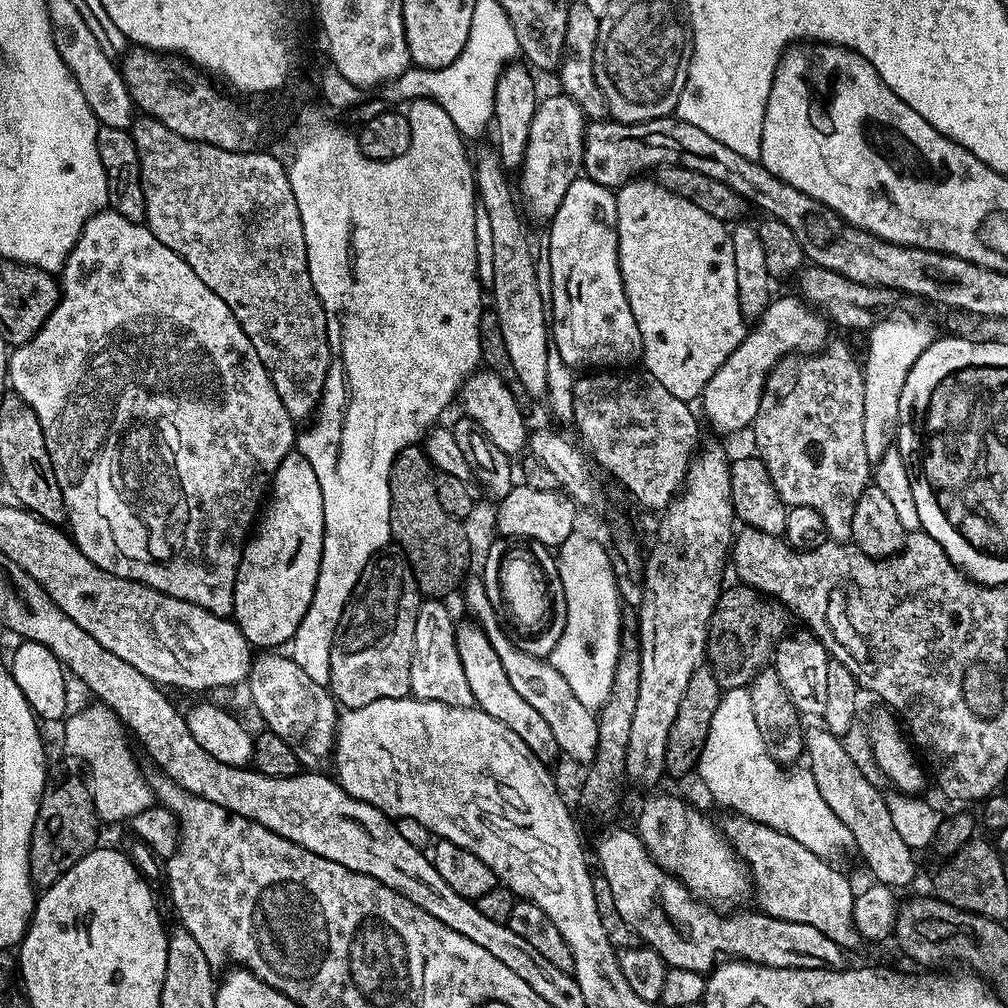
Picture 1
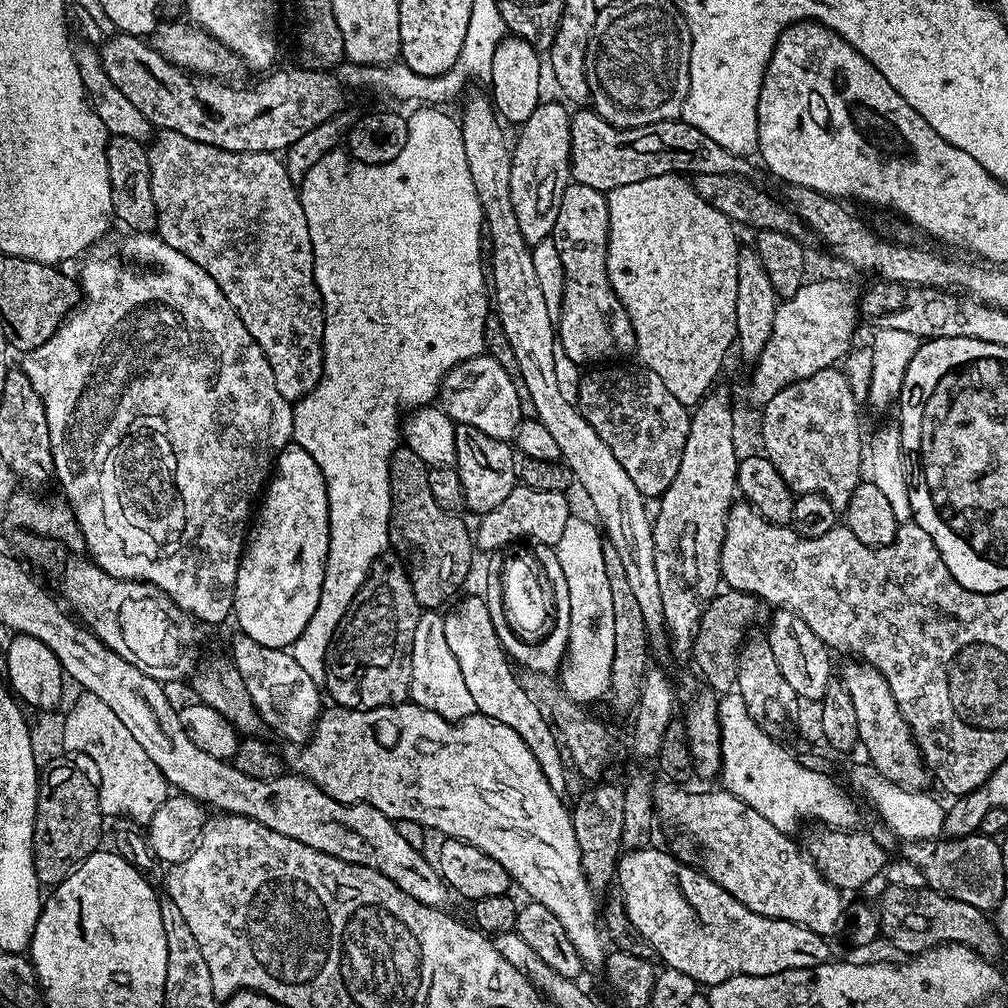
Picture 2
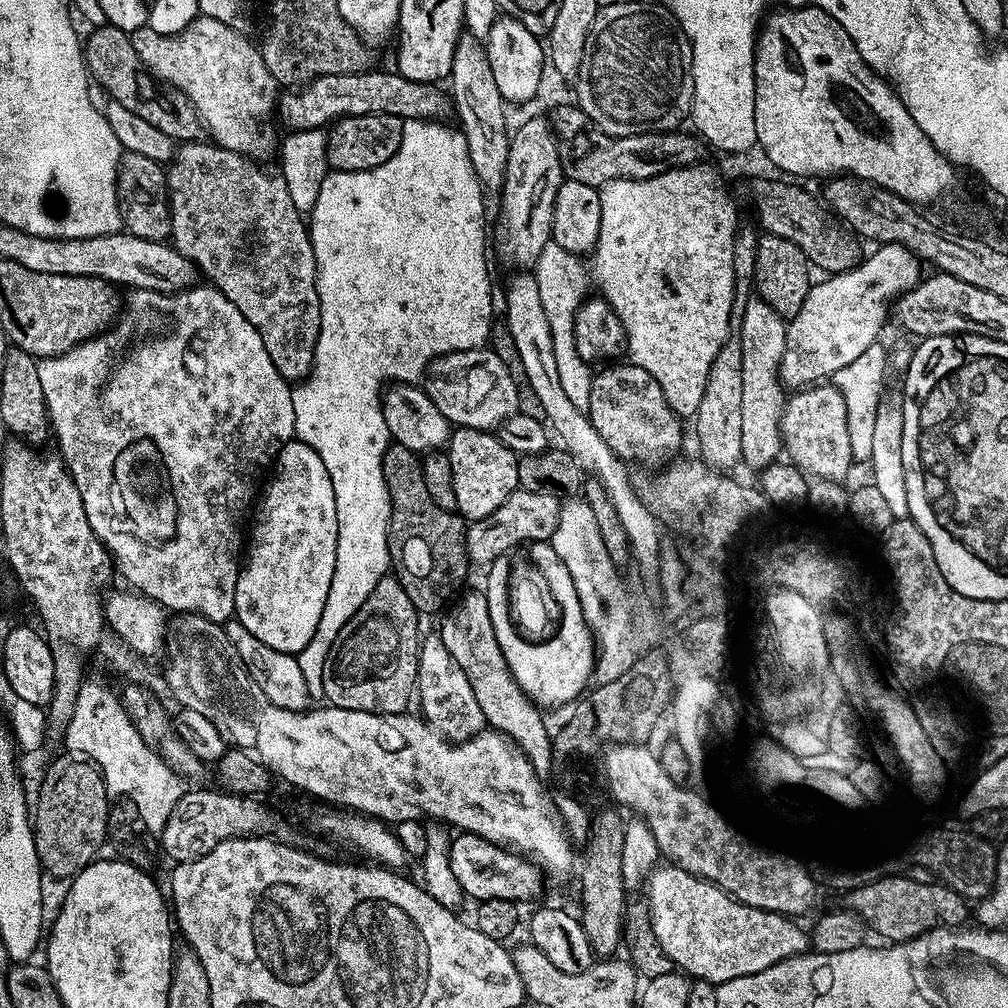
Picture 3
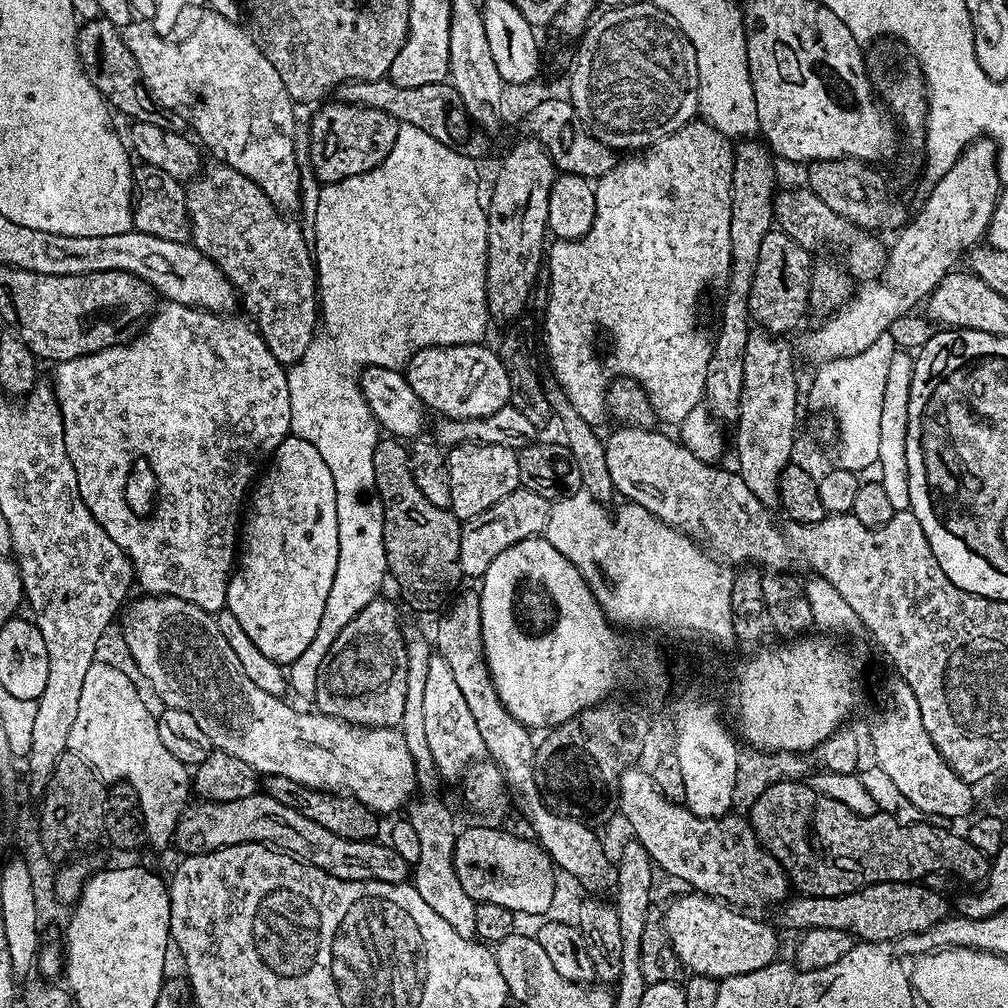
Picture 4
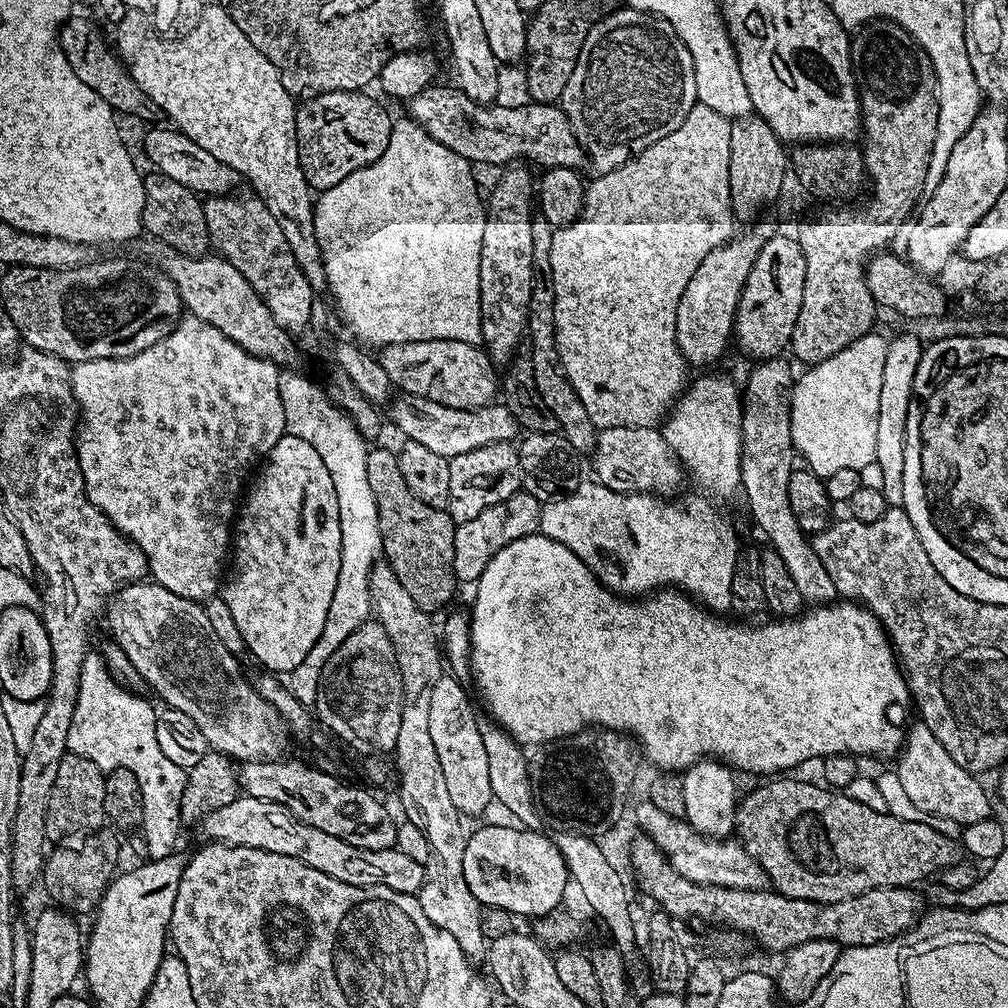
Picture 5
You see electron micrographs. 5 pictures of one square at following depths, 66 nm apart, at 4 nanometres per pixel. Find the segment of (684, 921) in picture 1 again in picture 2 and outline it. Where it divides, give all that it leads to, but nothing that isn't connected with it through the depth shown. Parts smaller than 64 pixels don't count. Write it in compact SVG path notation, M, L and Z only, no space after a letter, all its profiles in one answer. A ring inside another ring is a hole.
M645 846L625 851L616 861L615 883L620 884L619 899L630 922L638 930L653 953L657 952L667 967L690 974L697 985L711 986L726 982L732 976L769 976L788 968L813 968L833 959L829 941L801 924L770 918L750 910L734 899L722 886L718 886L703 871L687 868L660 848Z

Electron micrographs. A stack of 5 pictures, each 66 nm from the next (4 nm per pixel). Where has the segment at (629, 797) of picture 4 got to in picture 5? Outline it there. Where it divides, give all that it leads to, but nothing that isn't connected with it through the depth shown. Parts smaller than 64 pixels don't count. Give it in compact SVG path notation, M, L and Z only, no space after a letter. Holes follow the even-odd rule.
M648 799L639 801L635 808L636 820L640 823L639 831L652 839L658 850L662 850L670 866L674 866L674 870L682 874L682 878L695 884L722 886L734 890L758 892L769 887L768 875L762 870L762 866L758 866L758 862L754 862L754 858L750 858L750 854L741 846L739 840L735 838L715 840L713 836L704 836L698 830L694 830L687 820L665 814Z

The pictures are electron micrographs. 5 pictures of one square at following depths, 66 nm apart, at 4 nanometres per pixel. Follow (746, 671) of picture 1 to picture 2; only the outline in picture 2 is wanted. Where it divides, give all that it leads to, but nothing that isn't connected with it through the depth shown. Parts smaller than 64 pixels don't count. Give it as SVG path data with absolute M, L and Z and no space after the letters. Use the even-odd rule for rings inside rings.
M725 589L717 593L715 599L708 604L699 620L699 628L692 641L690 658L704 676L705 684L713 693L728 694L735 689L737 678L737 656L746 640L749 630L756 622L767 617L768 608L764 601L749 592Z

